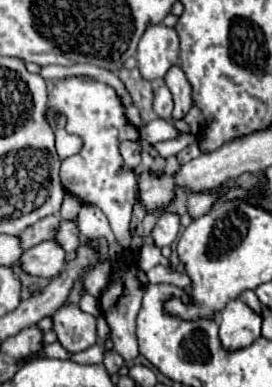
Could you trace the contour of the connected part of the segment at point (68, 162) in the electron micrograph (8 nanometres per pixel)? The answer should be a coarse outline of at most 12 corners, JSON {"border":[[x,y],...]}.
{"border":[[58,79],[48,113],[84,147],[62,161],[66,191],[98,205],[130,241],[138,175],[120,141],[136,139],[114,87]]}

